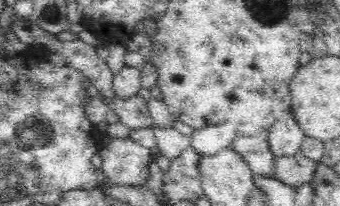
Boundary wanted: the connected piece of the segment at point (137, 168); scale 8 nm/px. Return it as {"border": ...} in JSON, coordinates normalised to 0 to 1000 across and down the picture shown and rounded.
{"border":[[[309,646],[291,680],[303,864],[347,903],[421,903],[435,864],[447,728],[409,709],[382,665],[326,670]]]}

